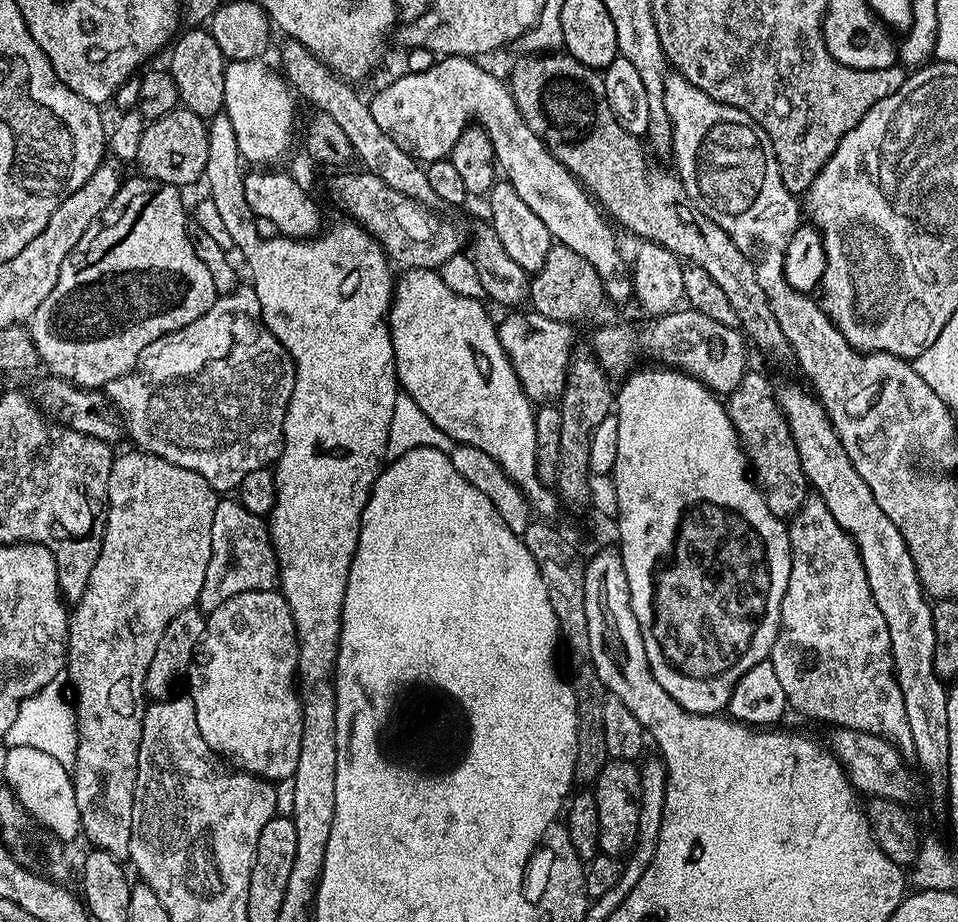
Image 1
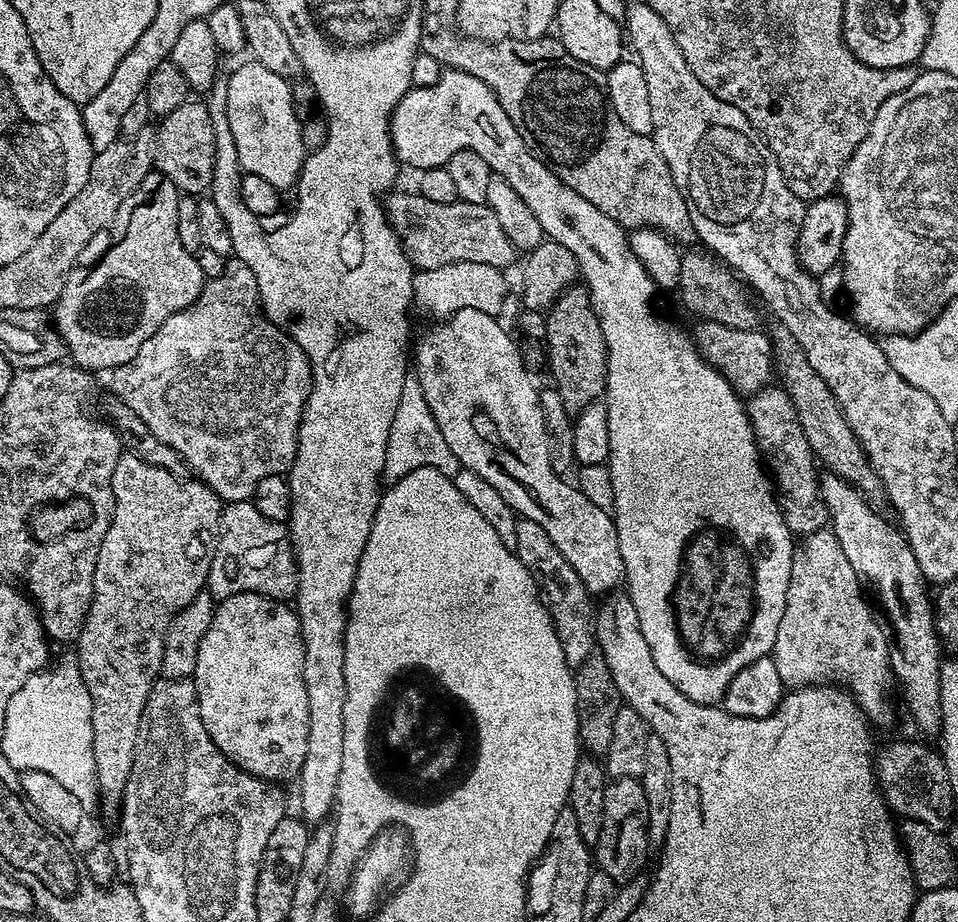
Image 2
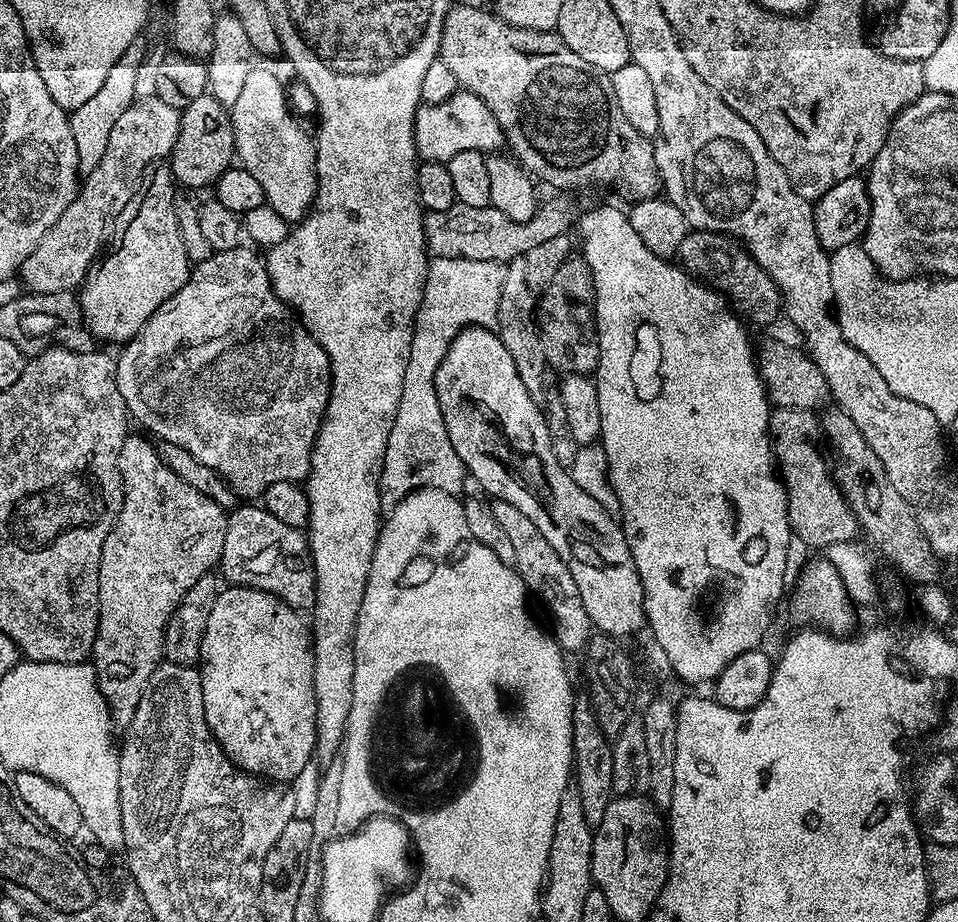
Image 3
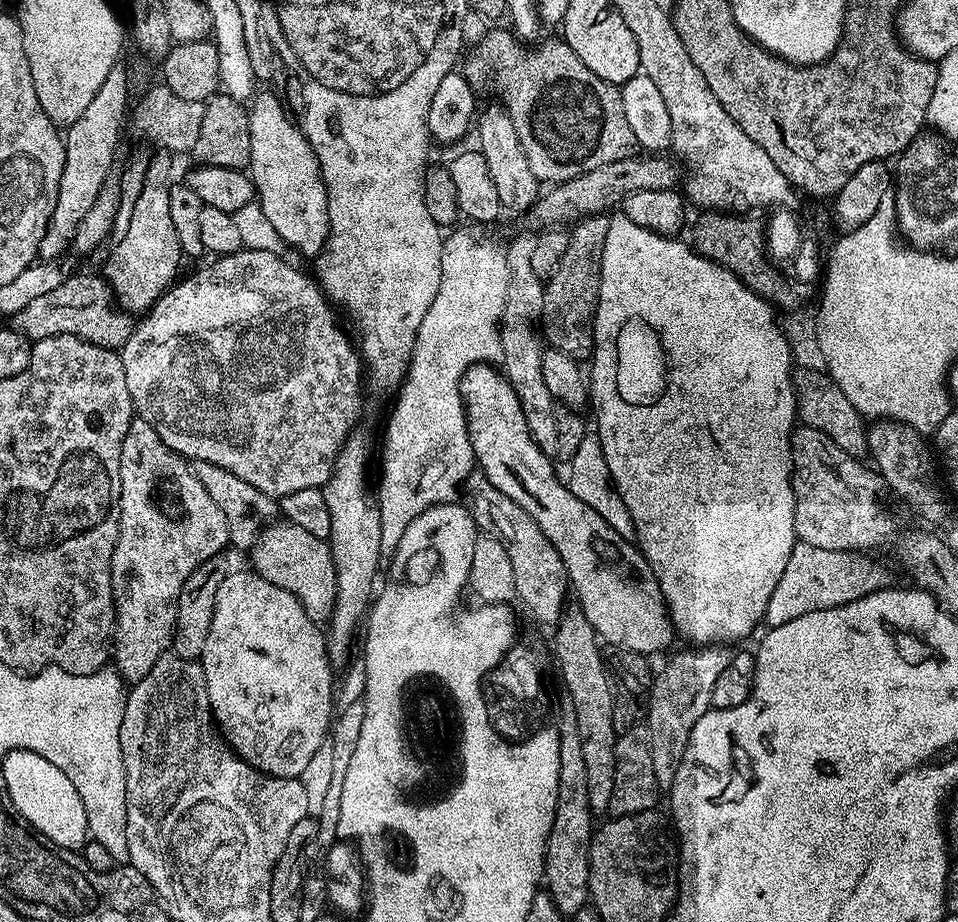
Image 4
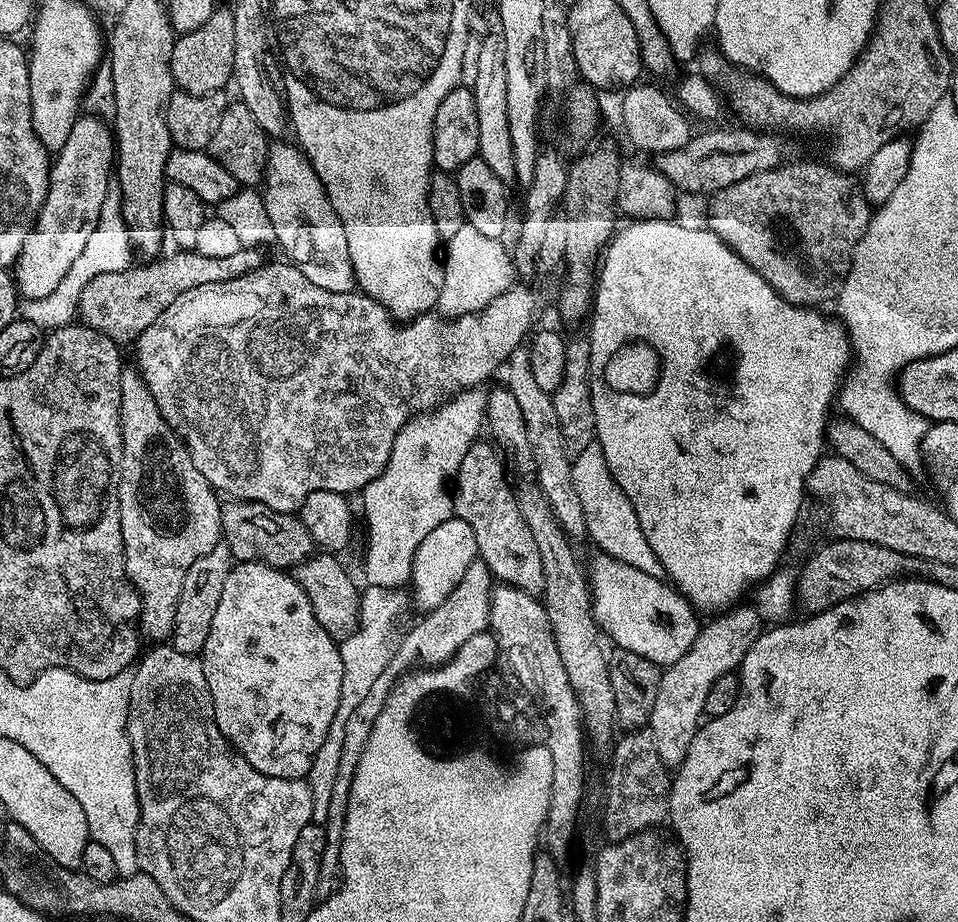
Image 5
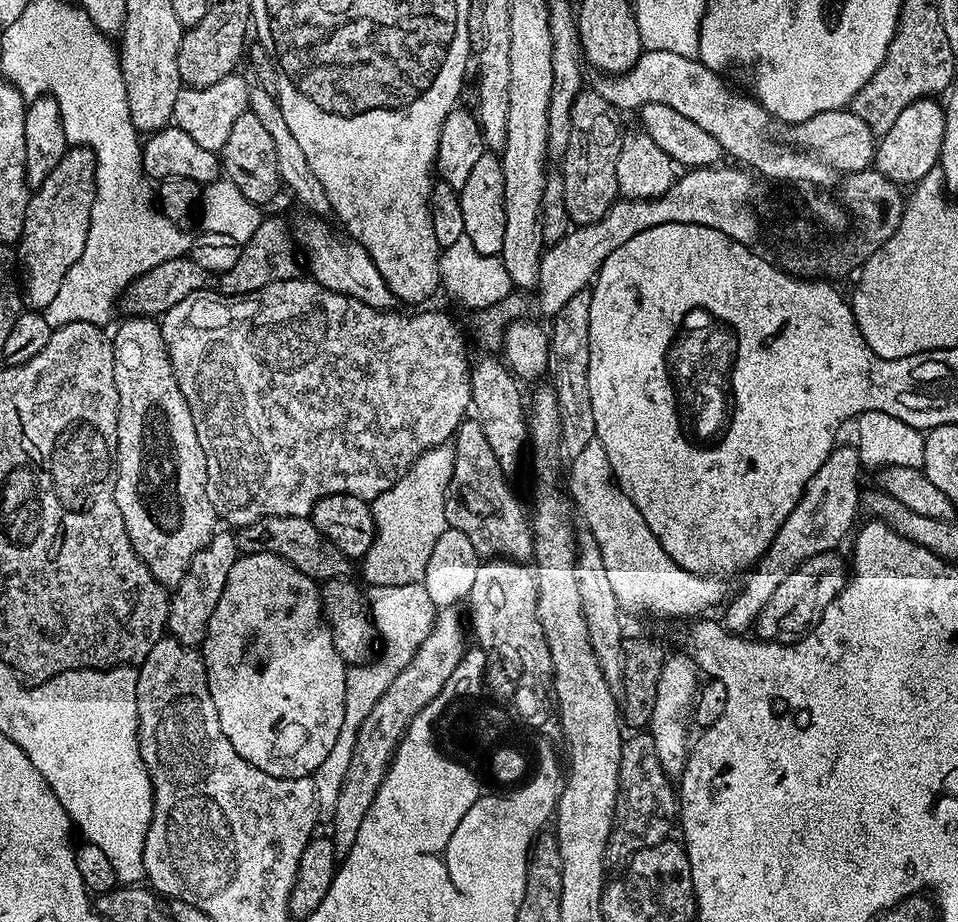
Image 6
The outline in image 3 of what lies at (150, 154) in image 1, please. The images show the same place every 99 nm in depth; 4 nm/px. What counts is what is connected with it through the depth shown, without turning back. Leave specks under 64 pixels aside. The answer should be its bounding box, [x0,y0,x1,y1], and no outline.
[170,94,236,190]

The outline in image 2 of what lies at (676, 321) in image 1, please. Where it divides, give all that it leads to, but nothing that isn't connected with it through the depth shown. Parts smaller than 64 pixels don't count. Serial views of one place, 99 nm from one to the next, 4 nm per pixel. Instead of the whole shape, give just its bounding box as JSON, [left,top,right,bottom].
[690,320,774,394]

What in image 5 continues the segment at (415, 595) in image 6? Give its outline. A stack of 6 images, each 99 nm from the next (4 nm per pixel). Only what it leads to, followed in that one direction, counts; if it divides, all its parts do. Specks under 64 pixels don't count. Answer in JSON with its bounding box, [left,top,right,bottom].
[307,585,410,825]

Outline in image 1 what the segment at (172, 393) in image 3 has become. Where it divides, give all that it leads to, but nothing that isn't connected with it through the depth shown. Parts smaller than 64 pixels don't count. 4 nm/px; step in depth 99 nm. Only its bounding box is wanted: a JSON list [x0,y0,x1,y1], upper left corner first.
[102,283,296,494]

